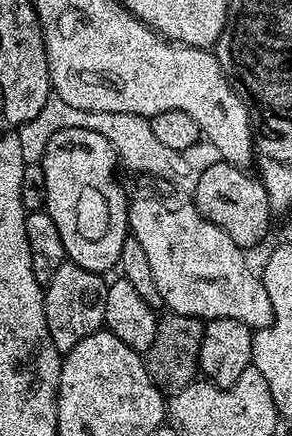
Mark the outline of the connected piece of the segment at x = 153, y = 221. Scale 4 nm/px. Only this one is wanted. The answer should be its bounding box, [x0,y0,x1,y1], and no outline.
[127,193,273,329]

